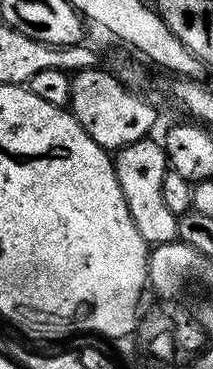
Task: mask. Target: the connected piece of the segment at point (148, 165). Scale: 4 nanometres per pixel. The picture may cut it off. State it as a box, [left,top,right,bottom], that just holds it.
[114,138,178,244]

